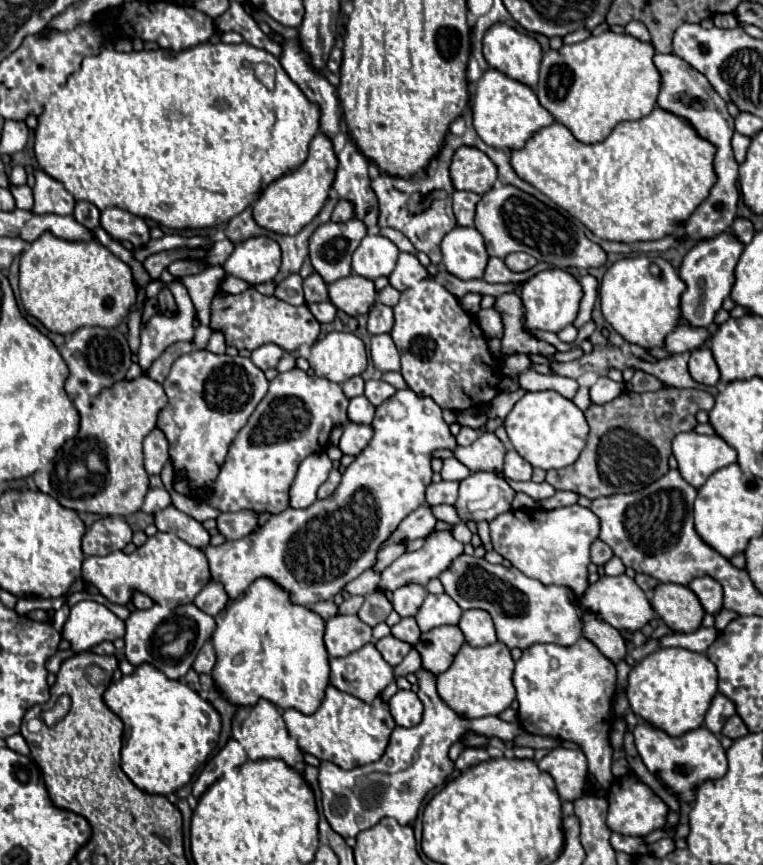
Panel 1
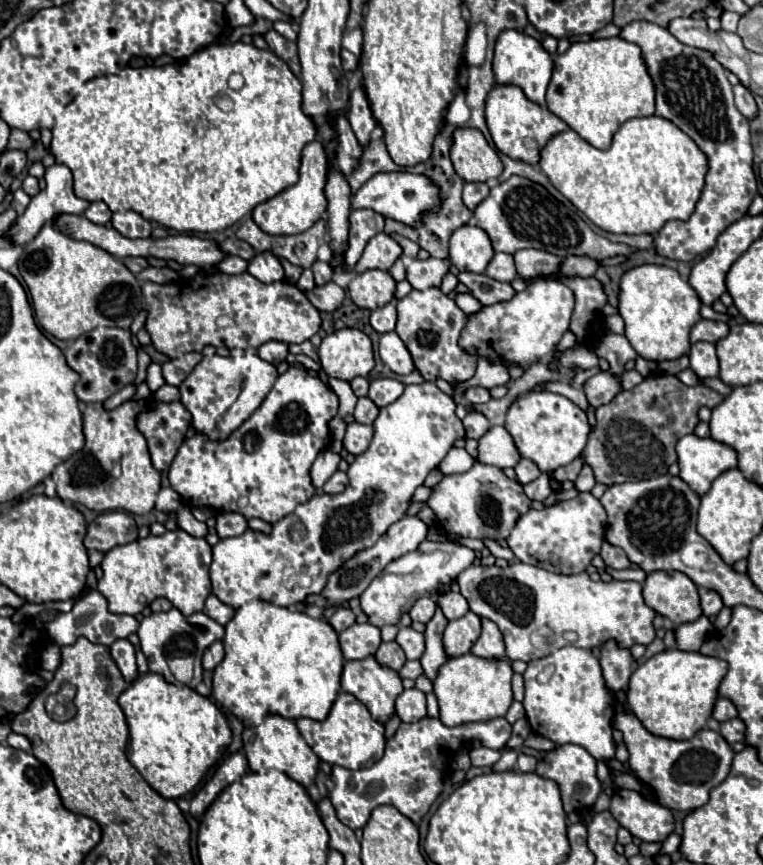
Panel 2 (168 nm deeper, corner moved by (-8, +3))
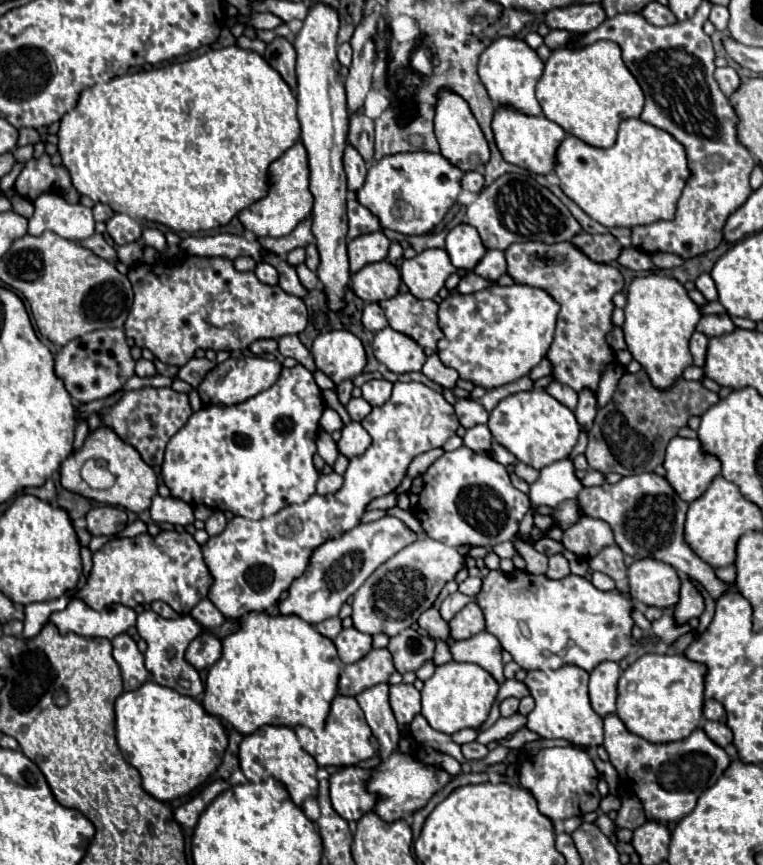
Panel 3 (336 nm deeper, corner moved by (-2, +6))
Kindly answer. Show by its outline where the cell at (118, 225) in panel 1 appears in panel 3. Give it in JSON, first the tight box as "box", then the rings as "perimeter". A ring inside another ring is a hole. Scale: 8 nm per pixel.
{"box":[107,214,143,246],"perimeter":[[[115,214],[113,218],[107,220],[107,232],[115,240],[115,244],[123,246],[123,244],[135,242],[141,236],[143,228],[137,220],[129,218],[127,214]]]}

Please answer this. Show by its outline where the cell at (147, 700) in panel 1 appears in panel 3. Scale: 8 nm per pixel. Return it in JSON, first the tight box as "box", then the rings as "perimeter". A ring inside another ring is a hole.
{"box":[115,680,227,802],"perimeter":[[[149,680],[141,684],[137,690],[123,692],[115,700],[115,716],[117,716],[117,744],[123,758],[139,770],[143,778],[143,788],[157,800],[169,802],[173,798],[181,798],[201,786],[219,766],[223,750],[227,748],[227,732],[221,720],[209,712],[191,696],[183,696],[177,690],[169,690],[165,686],[157,686],[157,682]]]}

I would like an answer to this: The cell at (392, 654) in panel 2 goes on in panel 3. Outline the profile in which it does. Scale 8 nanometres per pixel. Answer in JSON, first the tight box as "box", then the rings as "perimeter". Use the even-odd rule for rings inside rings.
{"box":[339,648,395,696],"perimeter":[[[373,648],[365,658],[343,668],[339,678],[339,692],[353,696],[365,688],[371,688],[395,672],[393,656],[387,648]]]}

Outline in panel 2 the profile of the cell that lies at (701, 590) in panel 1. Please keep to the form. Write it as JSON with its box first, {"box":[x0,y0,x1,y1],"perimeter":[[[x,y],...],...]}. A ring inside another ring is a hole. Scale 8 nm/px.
{"box":[699,587,723,617],"perimeter":[[[699,587],[699,597],[701,597],[701,611],[703,611],[705,617],[715,617],[721,611],[723,603],[721,603],[721,597],[715,591]]]}

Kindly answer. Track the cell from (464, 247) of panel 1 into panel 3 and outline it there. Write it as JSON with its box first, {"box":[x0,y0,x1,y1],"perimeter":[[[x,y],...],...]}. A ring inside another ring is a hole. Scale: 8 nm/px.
{"box":[445,224,485,270],"perimeter":[[[457,224],[453,230],[449,230],[445,250],[451,258],[451,264],[463,270],[473,270],[485,256],[485,246],[479,238],[479,232],[469,224]]]}

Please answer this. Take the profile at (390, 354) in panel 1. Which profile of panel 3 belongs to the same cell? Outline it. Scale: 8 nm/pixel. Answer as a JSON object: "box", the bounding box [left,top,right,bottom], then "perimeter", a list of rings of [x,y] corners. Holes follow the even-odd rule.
{"box":[373,328,427,372],"perimeter":[[[383,328],[373,340],[375,358],[385,364],[391,372],[419,372],[427,360],[423,348],[409,336],[395,332],[393,328]]]}

